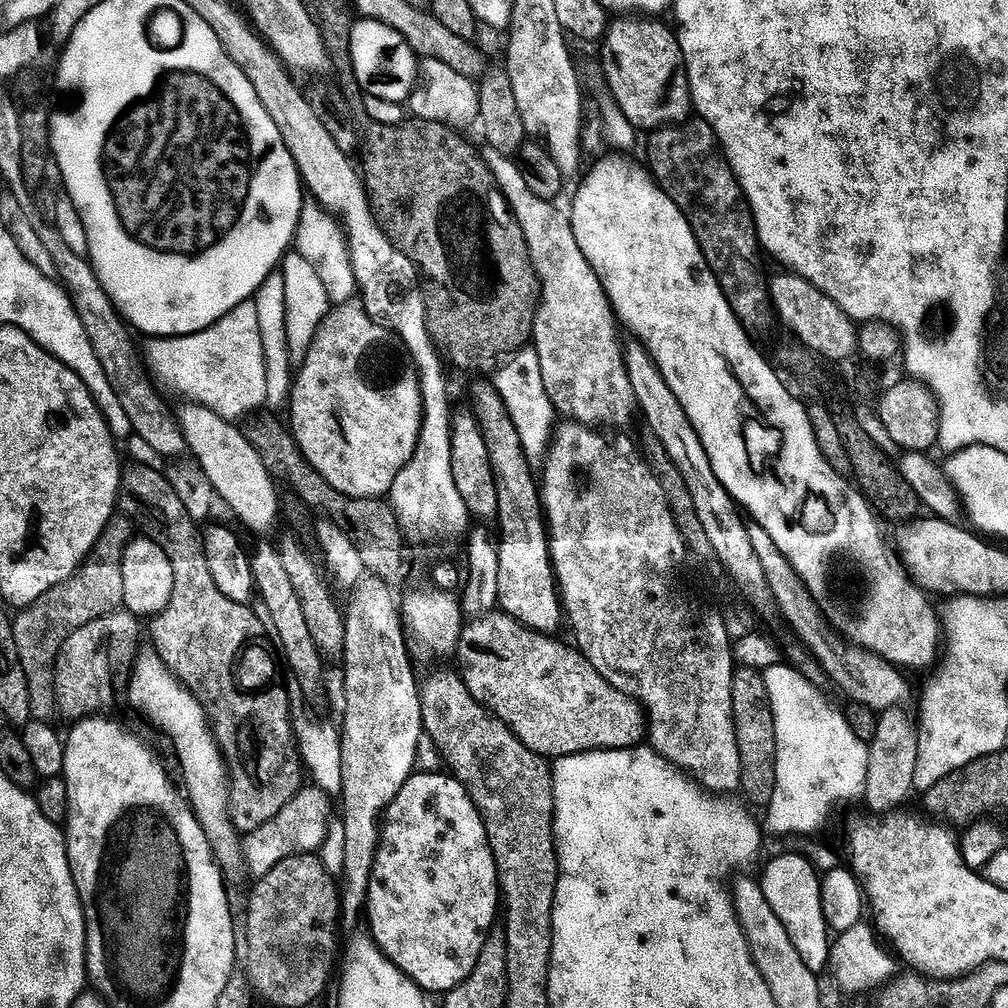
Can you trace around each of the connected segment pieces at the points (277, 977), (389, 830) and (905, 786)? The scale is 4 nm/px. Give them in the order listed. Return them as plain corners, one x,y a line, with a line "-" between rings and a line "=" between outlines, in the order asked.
301,854
291,856
282,862
278,862
278,866
274,866
274,870
270,870
270,874
259,877
255,881
256,884
252,888
252,897
248,900
248,969
246,975
252,983
252,990
255,995
265,1000
268,1004
312,1004
324,991
331,982
331,972
336,968
336,951
342,945
341,935
341,889
338,884
332,881
332,876
328,873
326,865
320,861
321,857
316,854
=
420,772
409,775
408,781
400,793
396,795
391,805
386,809
386,819
382,824
380,834
380,846
376,854
376,863
372,873
368,904
367,904
367,927
370,929
370,936
377,947
381,949
405,973
411,977
419,987
428,994
440,992
447,994
452,989
457,988
461,982
468,979
468,975
475,970
480,962
480,956
484,949
489,947
488,935
492,932
492,927
496,924
496,915
502,912
502,872
496,869
496,856
492,853
492,848
488,845
488,828
484,825
484,820
480,817
480,812
476,809
476,804
472,801
472,796
468,793
468,788
463,784
463,779
455,775
447,774
443,776
440,772
=
892,708
881,711
876,728
876,736
872,739
874,755
871,769
867,776
864,804
876,814
886,816
902,808
902,804
915,793
914,784
916,769
919,768
920,736
917,723
908,716
906,708

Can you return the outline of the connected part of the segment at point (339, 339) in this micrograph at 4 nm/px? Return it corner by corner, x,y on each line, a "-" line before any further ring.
343,323
311,345
298,376
300,381
292,400
292,416
296,419
294,435
313,468
337,485
344,484
340,485
343,491
353,497
380,498
388,494
384,492
398,484
419,445
424,420
422,388
406,390
406,382
402,382
394,386
394,392
388,392
388,384
384,384
384,392
368,392
366,376
352,376
352,360
348,360
348,328

